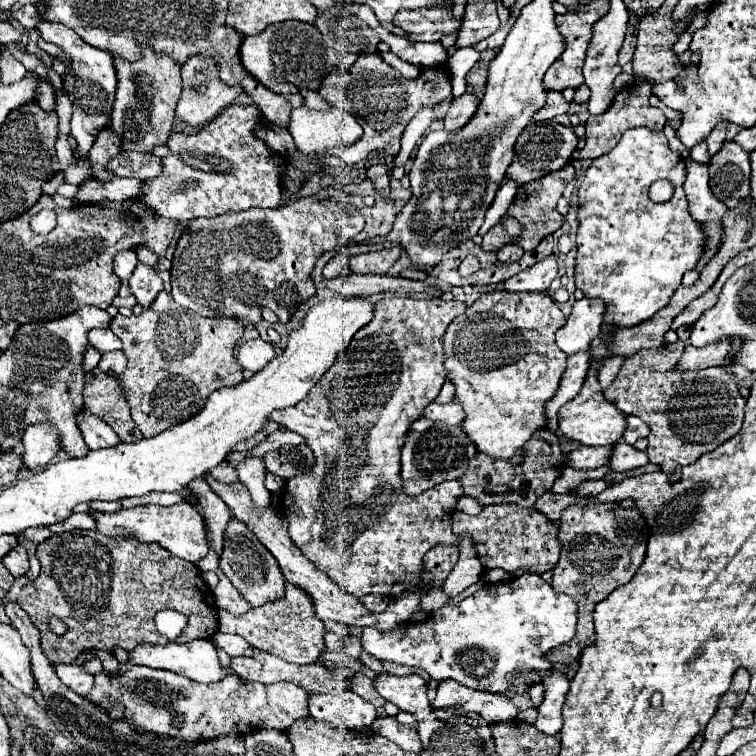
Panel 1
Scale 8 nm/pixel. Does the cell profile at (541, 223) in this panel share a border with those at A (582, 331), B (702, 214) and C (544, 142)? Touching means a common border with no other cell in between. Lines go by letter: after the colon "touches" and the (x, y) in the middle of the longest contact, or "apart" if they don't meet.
A: apart
B: apart
C: touches (544, 175)

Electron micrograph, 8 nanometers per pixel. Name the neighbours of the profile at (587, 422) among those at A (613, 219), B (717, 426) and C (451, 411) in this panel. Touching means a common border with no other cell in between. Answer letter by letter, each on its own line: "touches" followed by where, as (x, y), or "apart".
A: touches (608, 326)
B: touches (612, 403)
C: apart

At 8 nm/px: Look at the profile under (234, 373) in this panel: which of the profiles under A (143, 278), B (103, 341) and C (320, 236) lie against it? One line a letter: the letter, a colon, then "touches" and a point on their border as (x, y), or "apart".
A: touches (149, 307)
B: touches (117, 336)
C: touches (199, 313)

